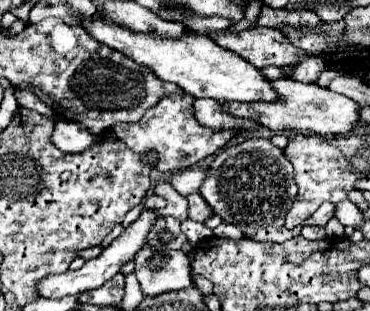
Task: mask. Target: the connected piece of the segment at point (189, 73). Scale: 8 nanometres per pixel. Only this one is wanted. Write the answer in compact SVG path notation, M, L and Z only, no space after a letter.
M84 20L82 26L94 36L98 42L128 54L134 62L140 62L154 70L154 74L166 82L178 84L186 94L194 98L214 98L224 102L278 102L280 96L272 90L272 82L264 78L262 70L248 64L238 54L224 50L214 40L202 34L186 32L184 38L158 38L150 34L130 32L128 28L116 26L106 20Z

